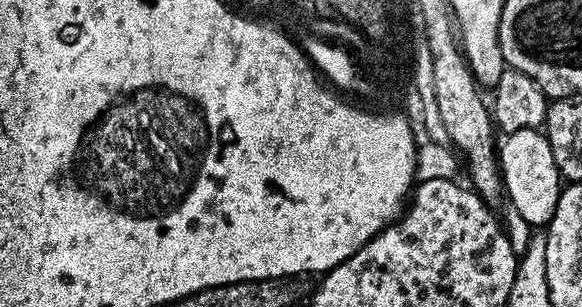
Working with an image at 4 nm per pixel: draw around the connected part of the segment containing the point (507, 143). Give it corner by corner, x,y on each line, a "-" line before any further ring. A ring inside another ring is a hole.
518,129
518,133
510,133
509,135
504,135
503,138
499,140
498,143
498,154
500,156
500,176
504,179
504,193
507,202
512,202
512,207
525,219
528,223
533,223
536,229
543,228
551,219
554,209
558,205
558,197
560,196
562,190
562,180
560,177
560,170
558,165
554,161
554,149
550,149
550,141
548,140
547,134
540,129

